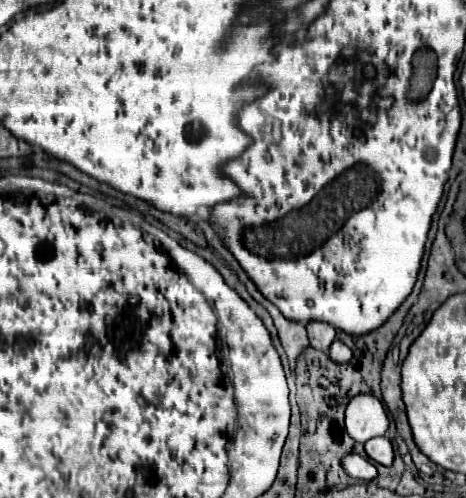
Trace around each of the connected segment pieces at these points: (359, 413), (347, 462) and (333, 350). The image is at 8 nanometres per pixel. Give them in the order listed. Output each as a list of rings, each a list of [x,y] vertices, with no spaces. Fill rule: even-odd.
[[[370,393],[352,397],[346,407],[346,431],[358,443],[386,435],[388,415],[382,401]]]
[[[356,453],[344,455],[342,467],[344,467],[344,471],[348,471],[350,477],[354,477],[358,481],[372,481],[378,475],[376,467],[368,459],[364,459],[364,457],[356,455]]]
[[[334,341],[332,343],[332,347],[328,349],[328,357],[332,359],[332,361],[336,361],[336,363],[346,363],[346,361],[350,361],[352,359],[352,351],[342,343],[342,341]]]

